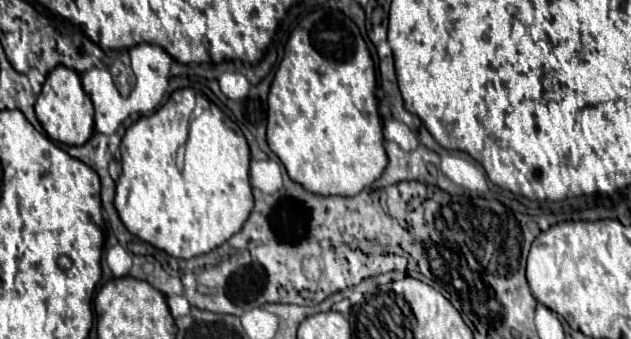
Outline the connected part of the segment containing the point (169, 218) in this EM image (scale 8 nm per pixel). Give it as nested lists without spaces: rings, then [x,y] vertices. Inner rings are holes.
[[[177,89],[155,113],[137,119],[121,139],[121,177],[117,181],[115,209],[129,233],[177,259],[191,259],[213,251],[241,231],[253,209],[249,183],[251,153],[243,131],[215,105],[191,119],[193,89]],[[185,145],[183,171],[177,169],[177,149]]]

